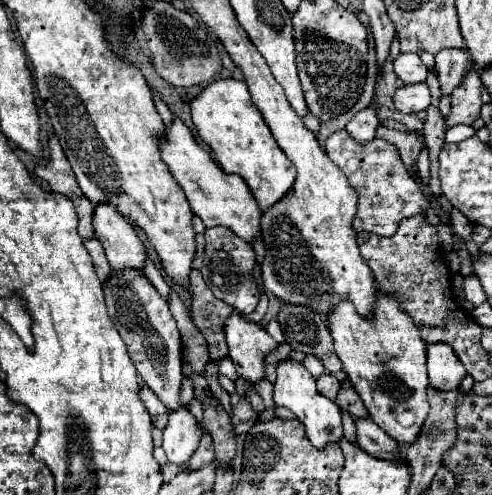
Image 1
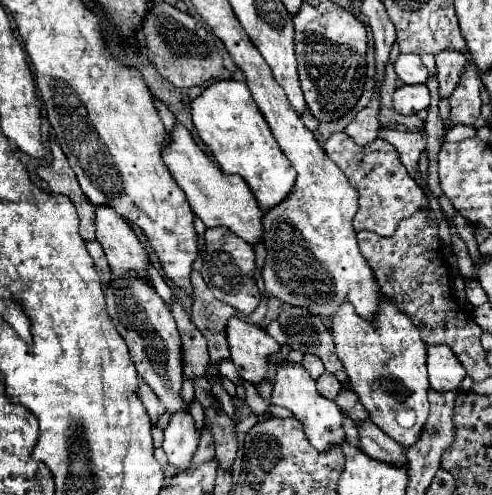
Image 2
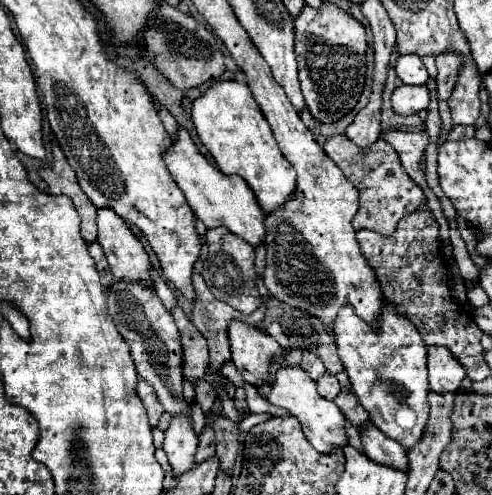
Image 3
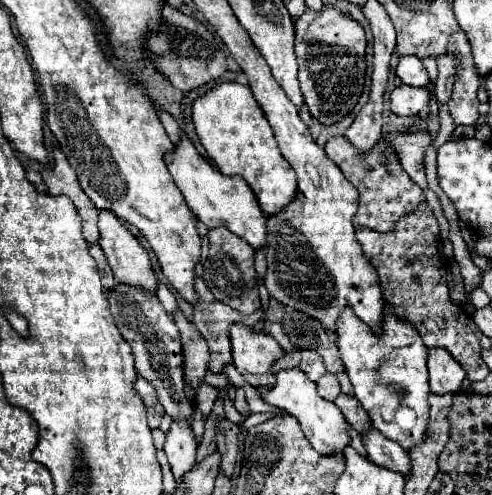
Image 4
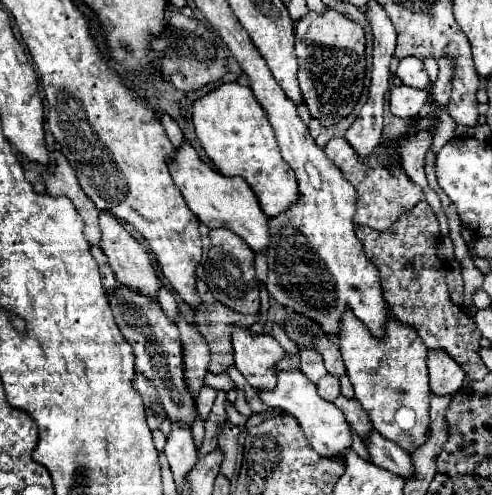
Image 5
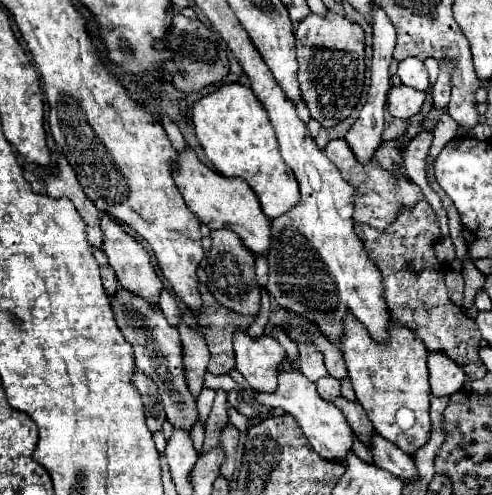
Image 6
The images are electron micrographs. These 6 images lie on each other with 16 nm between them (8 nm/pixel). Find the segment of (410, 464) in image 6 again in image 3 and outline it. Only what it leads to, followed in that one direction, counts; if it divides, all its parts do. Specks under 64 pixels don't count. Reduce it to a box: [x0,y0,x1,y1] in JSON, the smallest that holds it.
[360,424,408,472]

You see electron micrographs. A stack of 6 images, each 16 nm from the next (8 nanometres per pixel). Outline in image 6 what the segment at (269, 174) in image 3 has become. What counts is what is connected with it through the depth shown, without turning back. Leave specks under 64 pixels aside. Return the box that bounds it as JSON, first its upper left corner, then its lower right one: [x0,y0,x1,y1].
[194,84,300,220]

